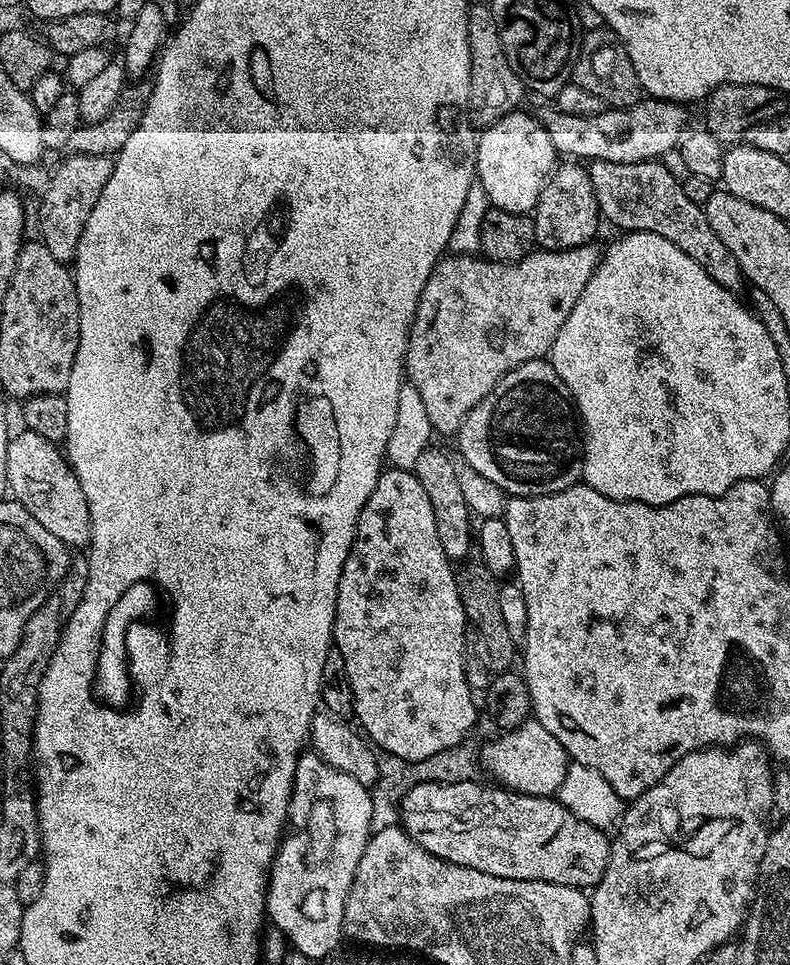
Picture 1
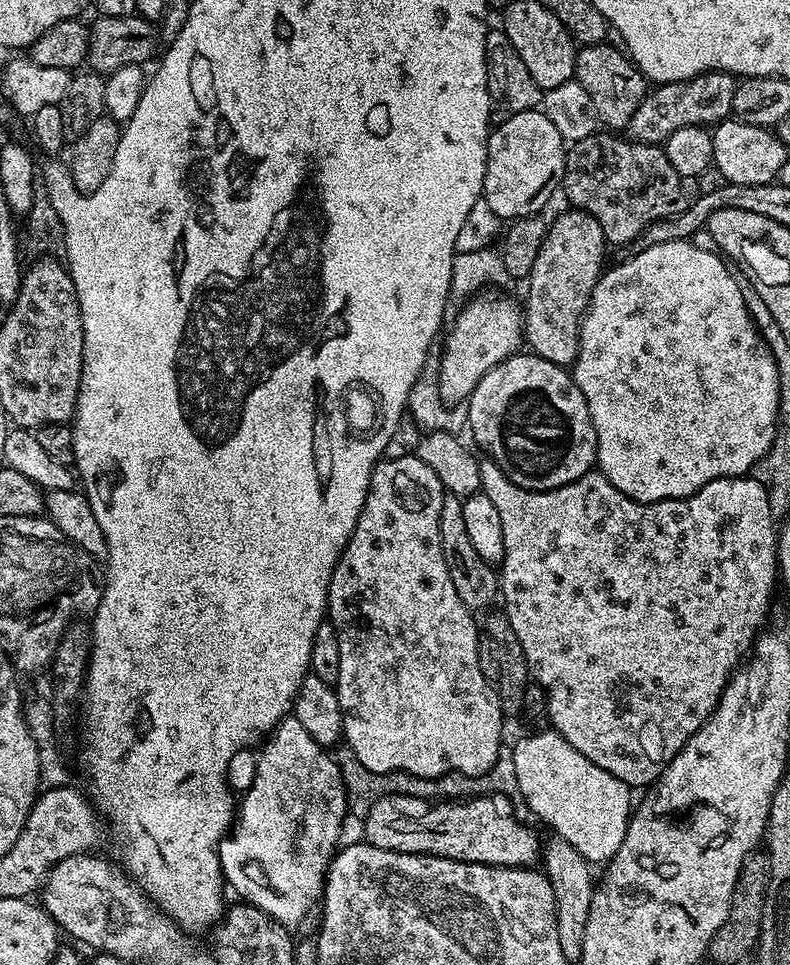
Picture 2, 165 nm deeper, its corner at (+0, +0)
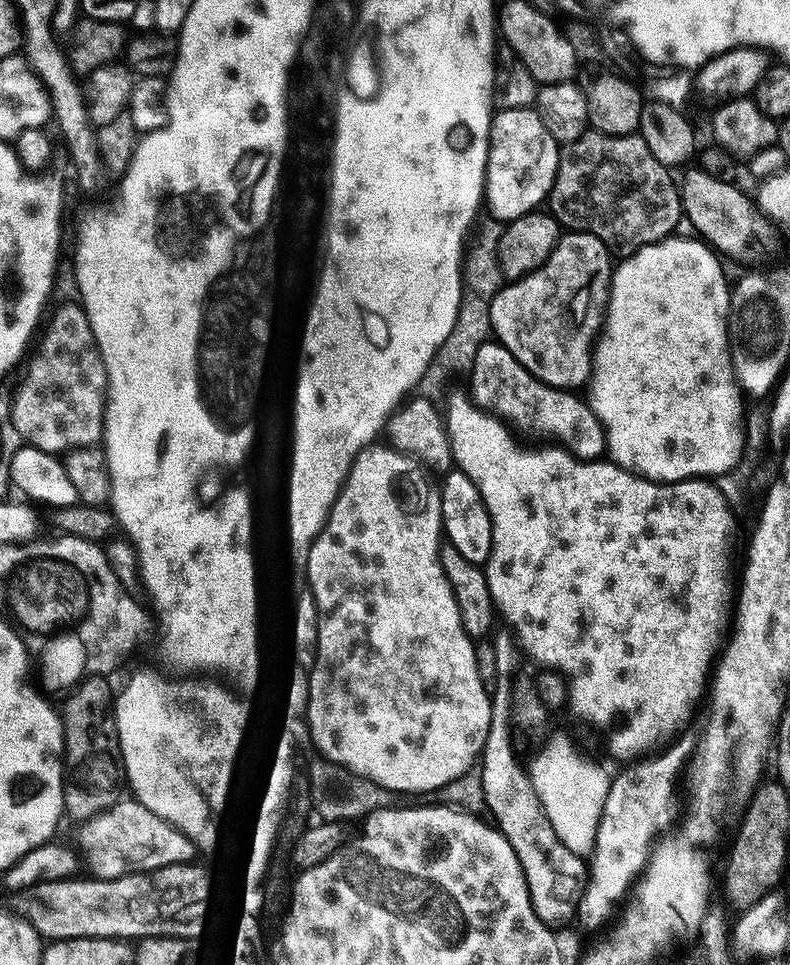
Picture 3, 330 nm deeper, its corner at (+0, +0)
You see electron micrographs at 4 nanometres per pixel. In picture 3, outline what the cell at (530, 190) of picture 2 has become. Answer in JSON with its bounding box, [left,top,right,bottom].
[484,107,560,222]

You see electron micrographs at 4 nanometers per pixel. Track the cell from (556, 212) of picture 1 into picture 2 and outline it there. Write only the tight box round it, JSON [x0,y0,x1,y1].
[522,207,606,366]

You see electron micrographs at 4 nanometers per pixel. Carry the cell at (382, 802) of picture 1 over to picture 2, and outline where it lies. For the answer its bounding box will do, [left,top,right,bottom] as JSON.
[334,746,504,818]

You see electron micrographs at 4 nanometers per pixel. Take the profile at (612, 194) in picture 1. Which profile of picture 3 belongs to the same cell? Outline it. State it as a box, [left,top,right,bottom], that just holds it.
[546,130,682,254]

